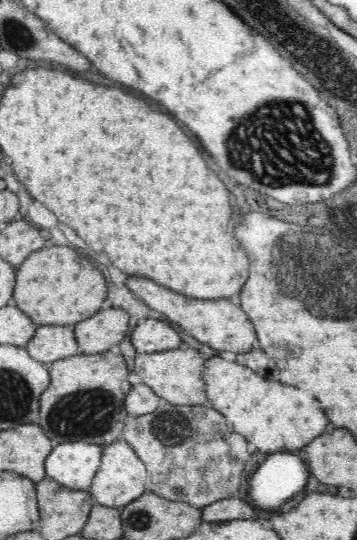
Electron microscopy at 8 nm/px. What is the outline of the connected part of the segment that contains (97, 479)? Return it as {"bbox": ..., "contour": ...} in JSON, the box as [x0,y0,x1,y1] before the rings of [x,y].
{"bbox":[88,439,148,508],"contour":[[[115,439],[102,445],[101,463],[88,491],[96,503],[121,508],[147,491],[147,479],[148,469],[133,448],[125,440]]]}

